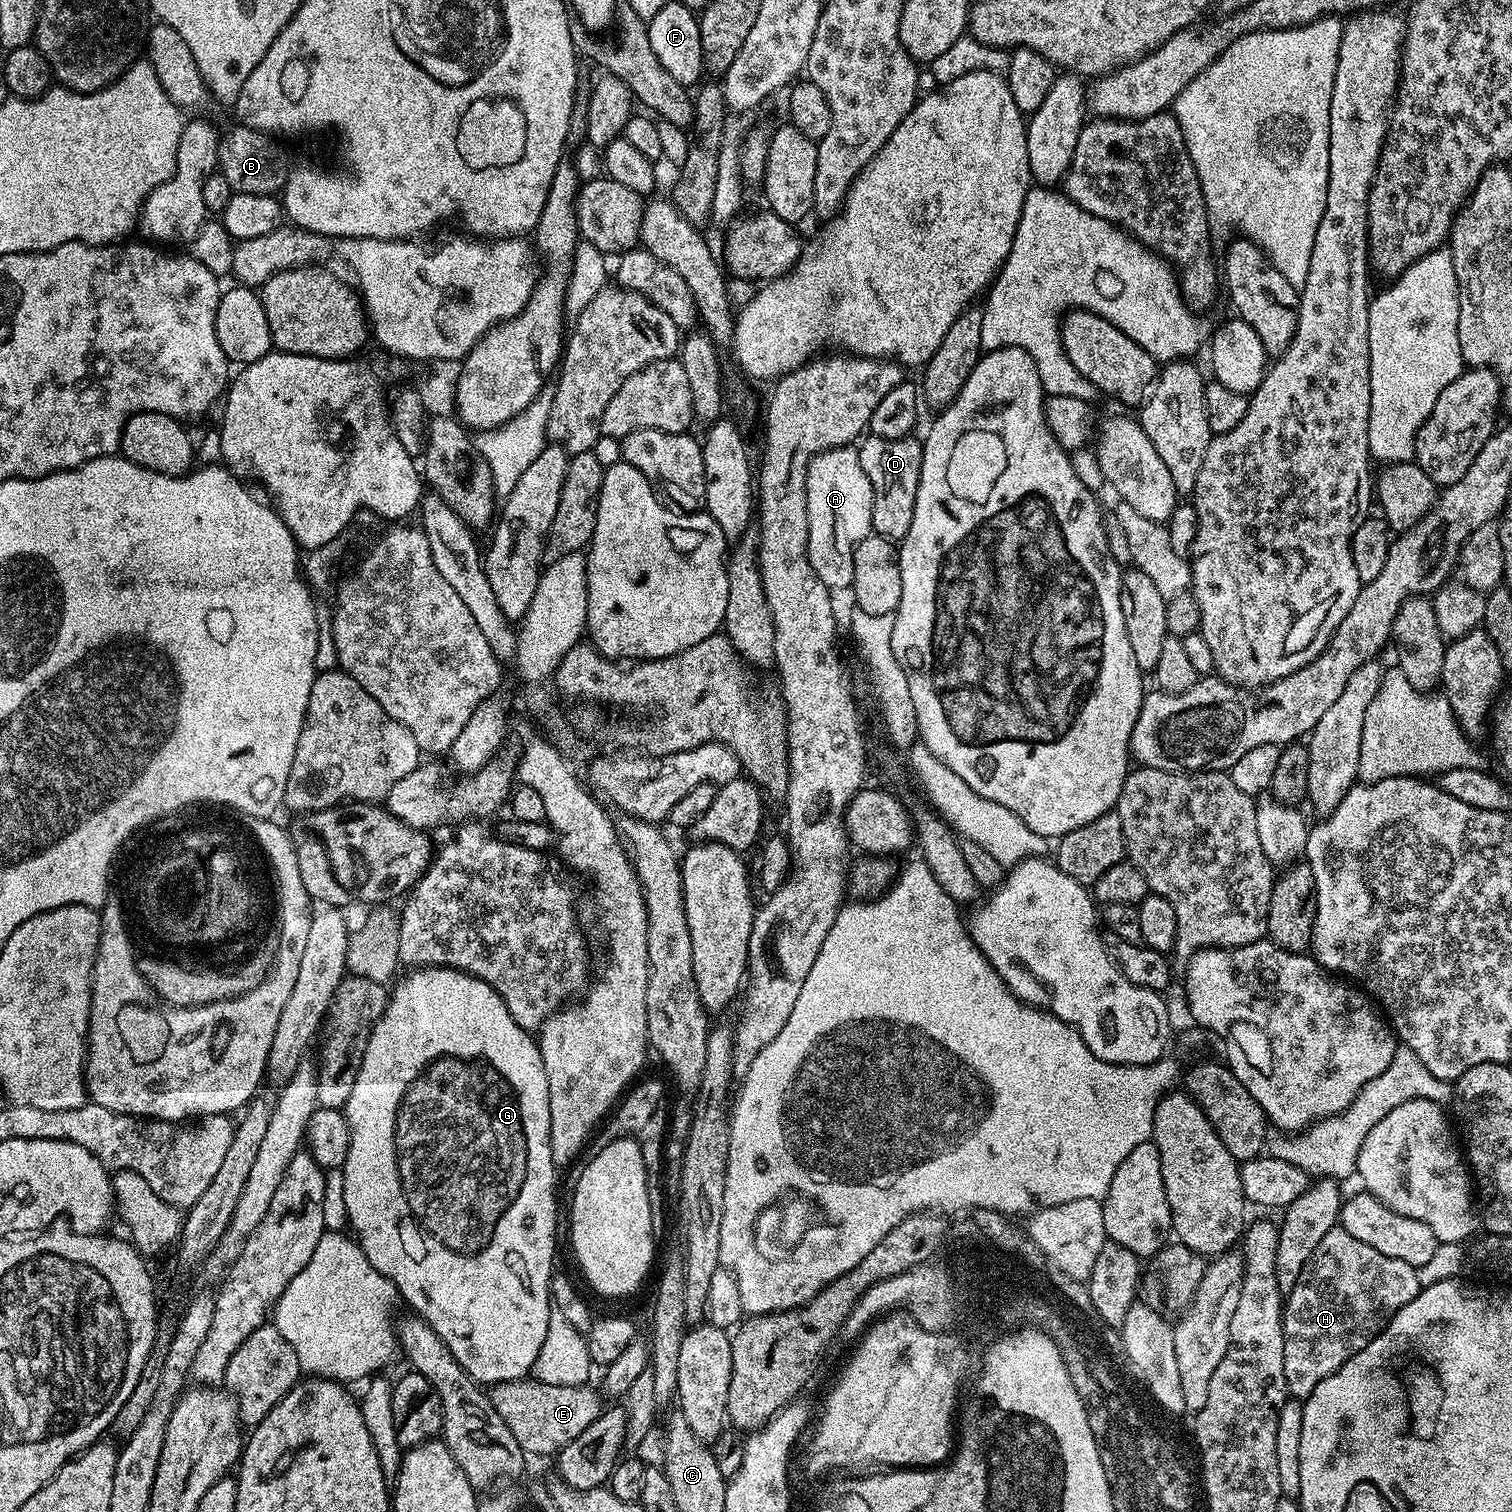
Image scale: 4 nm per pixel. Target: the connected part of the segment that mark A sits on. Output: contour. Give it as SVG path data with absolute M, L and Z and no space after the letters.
M855 447L827 448L813 458L806 474L808 557L814 574L829 590L851 589L854 550L872 531L872 487Z

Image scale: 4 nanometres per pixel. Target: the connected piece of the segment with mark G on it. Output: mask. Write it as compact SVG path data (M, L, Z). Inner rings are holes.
M427 966L409 971L407 974L409 976L396 989L394 987L391 989L386 1010L379 1022L372 1028L370 1042L366 1042L366 1054L362 1058L362 1066L358 1070L358 1079L354 1082L354 1091L342 1109L346 1122L350 1126L350 1150L346 1154L346 1162L343 1166L348 1223L360 1249L364 1251L366 1258L370 1258L370 1266L374 1266L374 1270L378 1270L378 1274L382 1274L394 1285L397 1293L402 1297L403 1303L405 1300L412 1307L409 1309L420 1319L426 1321L434 1330L434 1334L438 1334L438 1338L442 1338L444 1345L451 1350L454 1358L477 1384L491 1386L511 1380L523 1380L531 1373L534 1362L542 1350L542 1342L546 1342L546 1330L554 1307L549 1297L549 1288L554 1273L552 1259L556 1256L556 1172L558 1172L558 1166L552 1160L550 1150L550 1086L546 1078L540 1046L534 1039L533 1033L518 1026L518 1022L514 1022L510 1010L506 1010L506 1002L502 1002L500 995L489 984L482 982L476 976L471 976L468 972L459 972L457 968L429 968Z

